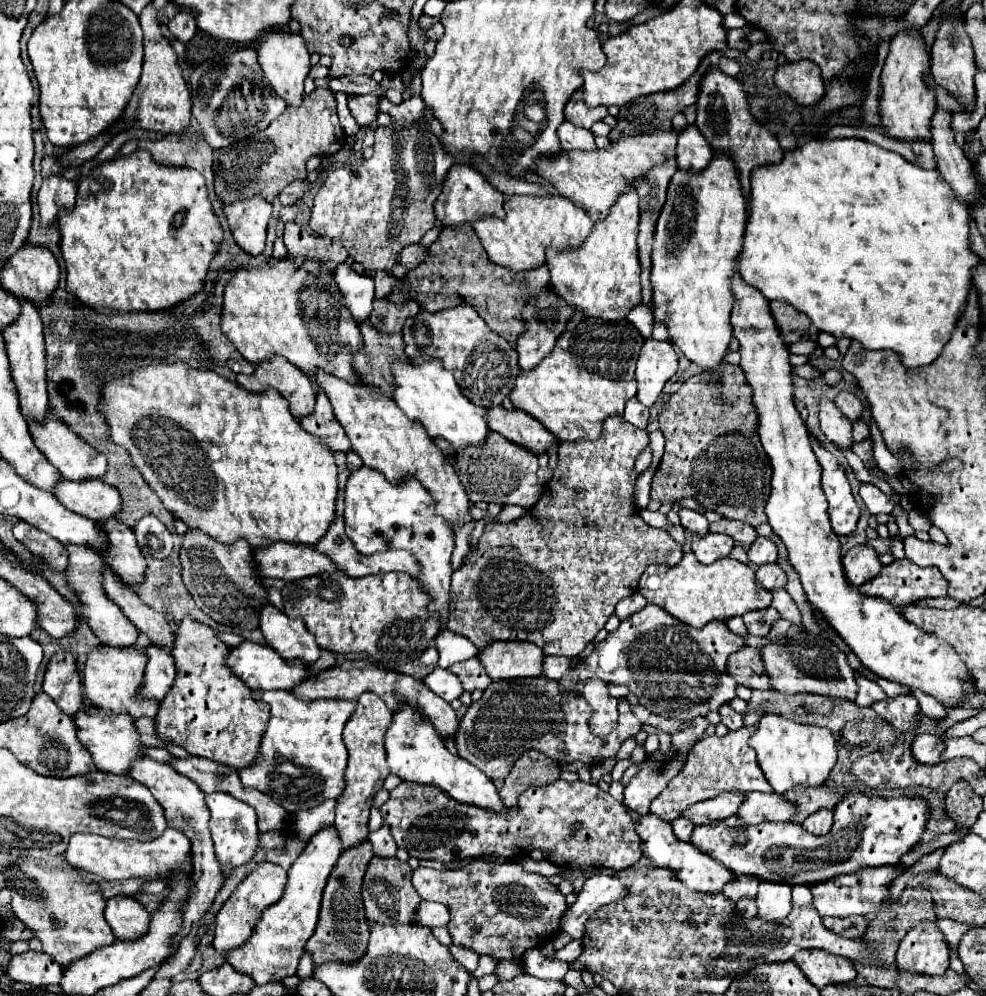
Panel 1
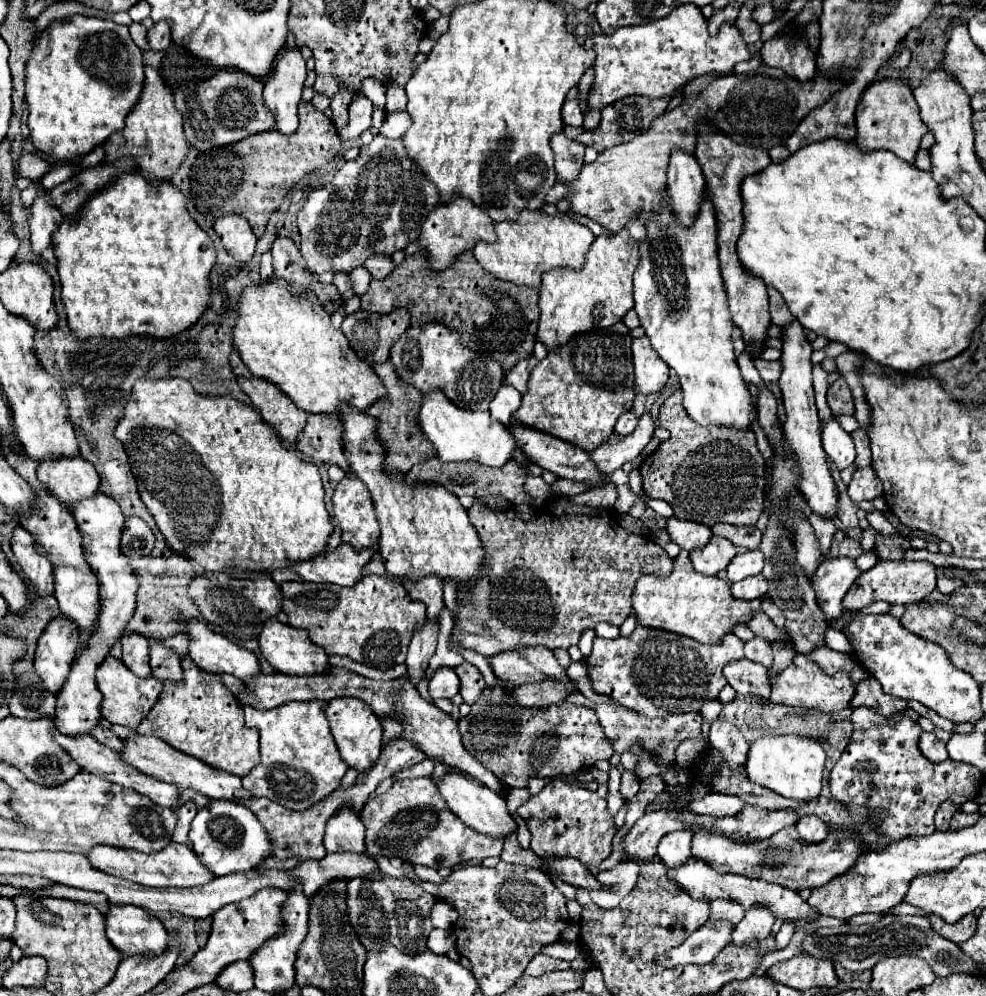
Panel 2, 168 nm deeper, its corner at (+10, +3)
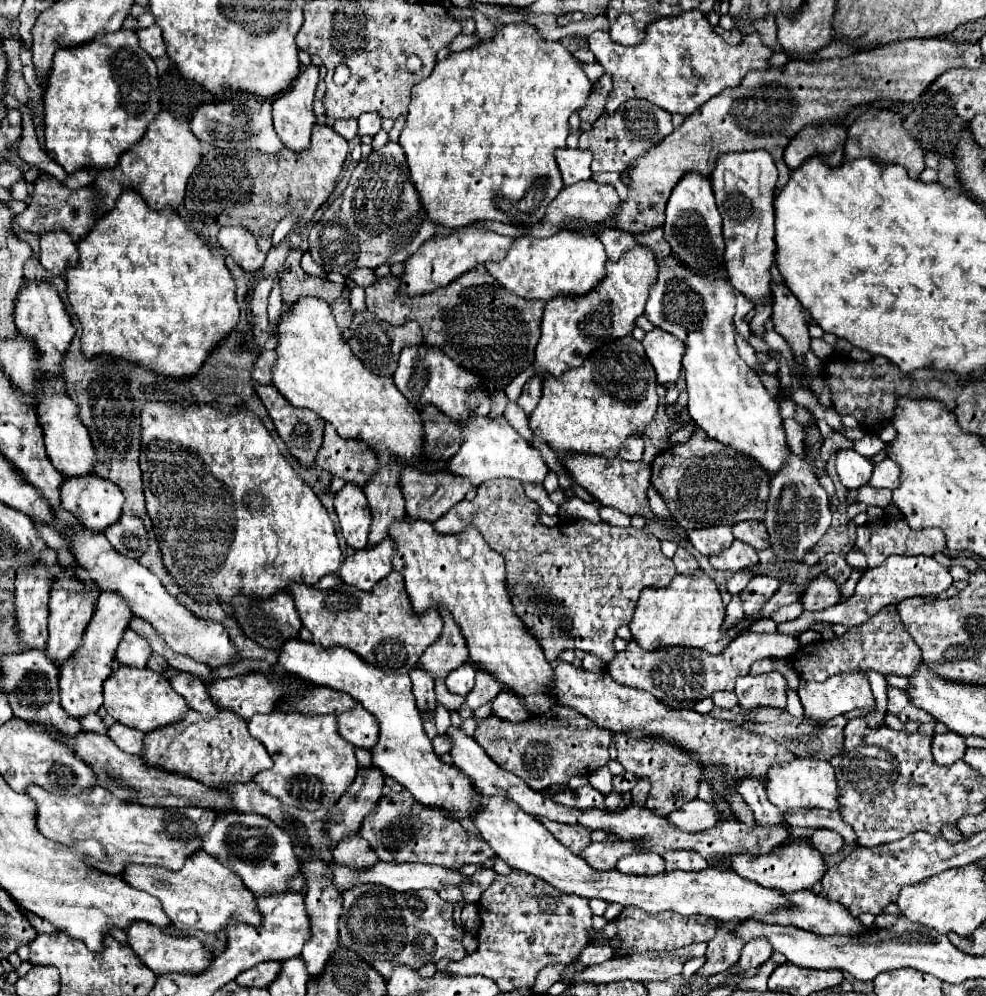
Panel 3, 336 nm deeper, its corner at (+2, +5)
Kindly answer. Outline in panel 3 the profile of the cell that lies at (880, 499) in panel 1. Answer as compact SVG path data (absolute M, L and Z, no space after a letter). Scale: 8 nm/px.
M883 459L881 463L875 465L873 477L869 481L871 487L887 487L887 489L897 489L899 487L899 477L901 477L901 467L893 459Z

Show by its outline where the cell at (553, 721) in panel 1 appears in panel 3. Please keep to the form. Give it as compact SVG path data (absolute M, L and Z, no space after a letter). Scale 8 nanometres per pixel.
M565 705L555 707L555 717L533 717L517 725L497 721L497 717L489 715L479 721L475 731L475 741L485 749L485 753L501 769L527 781L527 785L535 791L543 791L551 785L565 787L573 775L593 773L607 765L607 747L611 737L613 735L607 729L597 729L595 725L587 727L585 717L581 717L581 713L573 713L573 709Z

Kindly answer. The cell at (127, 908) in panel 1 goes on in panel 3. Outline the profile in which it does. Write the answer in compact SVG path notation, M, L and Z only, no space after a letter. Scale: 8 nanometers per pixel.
M139 921L137 925L131 925L127 929L127 937L129 937L129 945L135 949L135 953L141 957L141 961L157 975L163 973L185 973L185 975L199 975L203 971L207 971L213 953L203 945L203 941L199 941L197 937L173 937L167 931L155 929L153 925L145 925L143 921Z

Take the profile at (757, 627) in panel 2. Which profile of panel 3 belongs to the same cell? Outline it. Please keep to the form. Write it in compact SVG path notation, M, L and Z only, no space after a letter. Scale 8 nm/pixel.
M893 555L889 557L883 565L875 567L875 569L867 569L857 587L855 587L855 595L851 599L847 599L841 605L833 605L821 613L803 613L799 619L795 621L787 621L781 623L777 627L779 633L785 635L797 635L801 631L807 631L811 625L815 623L837 623L837 625L845 625L845 627L855 627L865 623L869 617L873 617L875 613L879 613L881 607L893 605L895 601L903 601L907 597L937 597L939 593L943 593L945 589L949 589L953 585L953 577L949 575L949 569L939 565L933 557L925 557L925 555L915 555L915 557L901 557L901 555Z

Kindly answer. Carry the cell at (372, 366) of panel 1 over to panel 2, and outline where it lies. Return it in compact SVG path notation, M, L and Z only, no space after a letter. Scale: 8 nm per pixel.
M387 359L385 363L375 363L373 371L381 379L381 383L385 385L387 397L377 401L377 403L373 403L367 409L367 415L373 415L373 417L377 417L381 421L377 433L379 433L379 439L387 445L387 451L389 451L387 465L391 467L391 471L407 473L415 463L421 463L427 457L437 455L433 451L433 445L421 435L421 431L417 431L417 407L421 403L421 391L417 391L415 387L411 387L409 383L405 383L397 375L397 369L395 369L391 359Z

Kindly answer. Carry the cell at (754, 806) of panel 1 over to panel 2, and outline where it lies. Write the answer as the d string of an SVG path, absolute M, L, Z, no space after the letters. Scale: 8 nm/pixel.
M713 793L713 795L707 795L705 799L697 801L697 803L687 803L687 807L693 807L693 811L697 815L709 815L709 817L721 819L721 817L733 817L739 811L743 811L745 801L735 797L735 795Z

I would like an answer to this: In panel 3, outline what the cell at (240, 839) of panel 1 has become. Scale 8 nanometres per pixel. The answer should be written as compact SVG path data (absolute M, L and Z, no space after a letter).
M229 813L217 817L213 829L205 835L203 851L241 875L245 887L257 897L281 895L289 891L289 879L301 873L301 863L293 851L293 839L267 817L255 813Z

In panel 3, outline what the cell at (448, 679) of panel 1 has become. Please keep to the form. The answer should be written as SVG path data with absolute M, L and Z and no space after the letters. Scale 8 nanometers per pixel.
M465 663L447 675L445 685L455 695L467 695L475 685L475 673L477 669L471 663Z

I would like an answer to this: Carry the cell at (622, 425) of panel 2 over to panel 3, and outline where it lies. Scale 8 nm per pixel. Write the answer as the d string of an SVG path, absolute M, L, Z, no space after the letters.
M633 437L629 441L625 441L619 457L625 459L625 461L641 461L641 455L643 455L643 449L645 449L645 443L643 443L643 437Z

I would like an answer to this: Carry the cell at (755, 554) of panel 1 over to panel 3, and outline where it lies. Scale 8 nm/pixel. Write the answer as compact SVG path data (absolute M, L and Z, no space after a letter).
M739 571L739 573L733 573L733 575L727 579L727 591L729 591L731 595L741 593L741 591L745 589L745 585L747 585L747 581L749 581L751 577L753 577L753 575L751 575L749 571Z

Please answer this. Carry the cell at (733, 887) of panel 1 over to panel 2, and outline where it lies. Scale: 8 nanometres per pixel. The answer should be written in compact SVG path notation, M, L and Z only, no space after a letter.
M713 899L713 901L709 901L709 905L711 905L709 921L727 919L735 927L743 919L743 911L745 909L735 899Z

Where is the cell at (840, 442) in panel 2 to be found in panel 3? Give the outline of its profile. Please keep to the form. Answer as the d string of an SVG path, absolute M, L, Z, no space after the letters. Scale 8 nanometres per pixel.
M841 449L837 453L837 473L847 489L859 489L869 483L873 467L867 457L859 455L853 449Z

